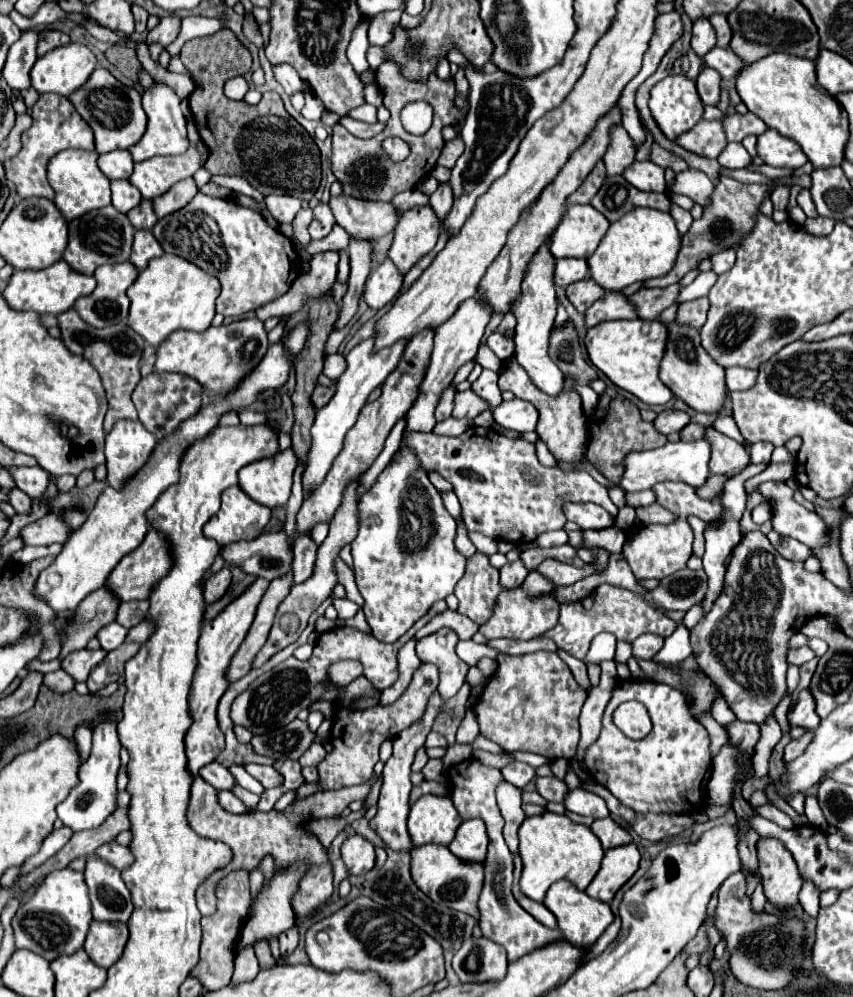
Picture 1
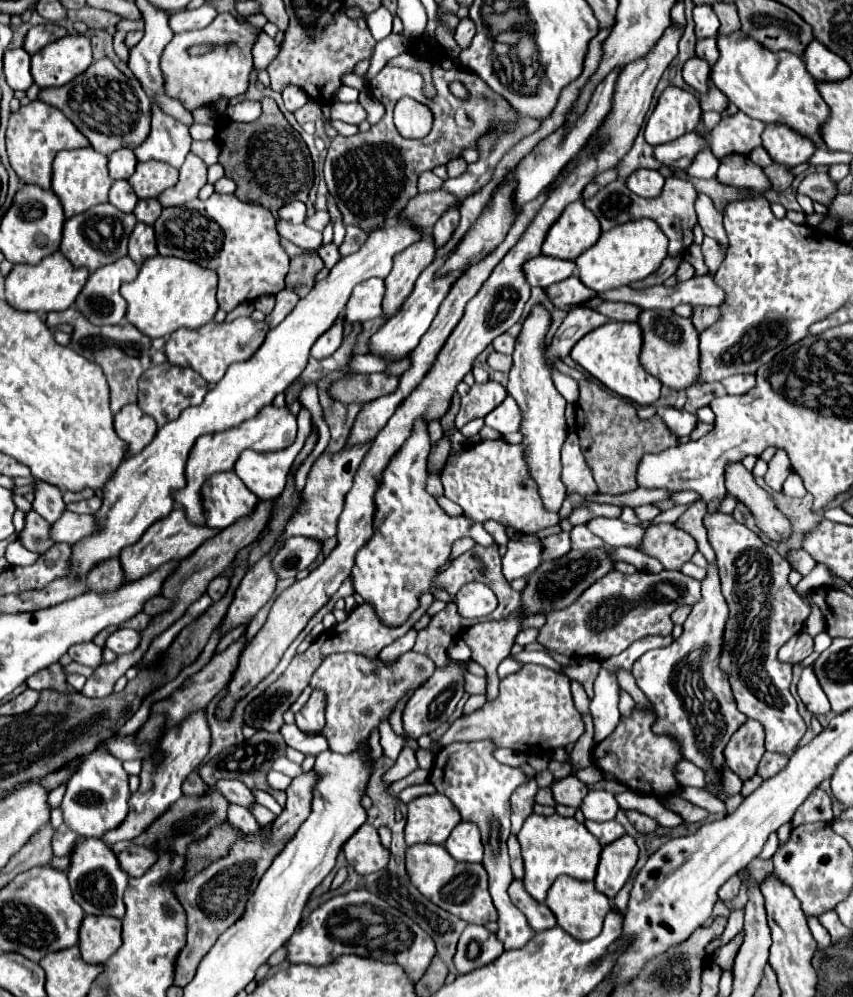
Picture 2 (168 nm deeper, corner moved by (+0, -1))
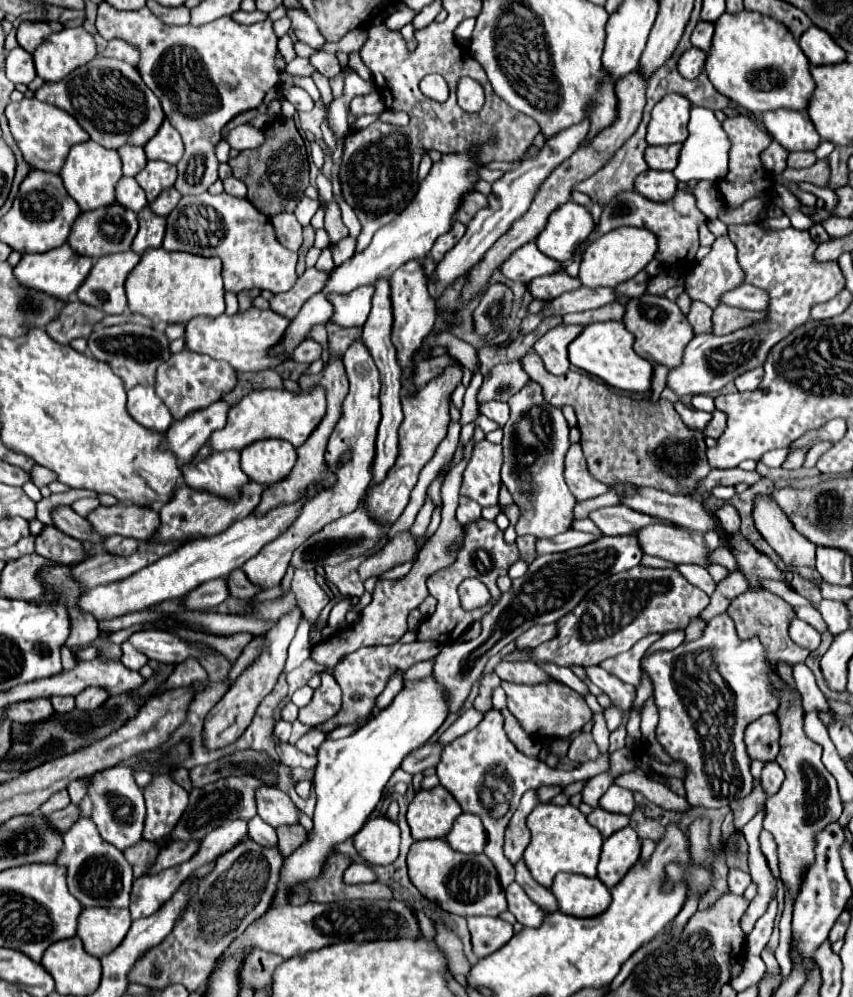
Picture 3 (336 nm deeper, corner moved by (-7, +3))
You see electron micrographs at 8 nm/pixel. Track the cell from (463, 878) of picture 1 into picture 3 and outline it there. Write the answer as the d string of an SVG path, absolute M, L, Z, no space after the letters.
M427 839L411 845L407 855L411 883L439 907L455 915L491 915L499 917L507 911L505 891L499 885L497 871L487 855L463 855L449 847L445 839Z

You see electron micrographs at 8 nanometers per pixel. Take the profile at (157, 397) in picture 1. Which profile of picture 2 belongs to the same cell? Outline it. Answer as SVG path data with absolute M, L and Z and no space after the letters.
M162 363L162 365L152 365L148 371L142 373L140 377L140 391L138 391L138 405L140 409L154 417L158 427L164 427L166 423L174 421L186 407L190 405L200 405L204 395L208 393L208 383L200 373L188 367L178 367L172 363Z

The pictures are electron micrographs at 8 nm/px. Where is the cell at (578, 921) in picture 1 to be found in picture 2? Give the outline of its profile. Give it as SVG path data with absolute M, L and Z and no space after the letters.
M560 875L552 883L552 887L548 891L548 897L546 897L546 905L554 913L554 917L558 919L558 925L580 941L594 939L600 933L602 921L612 907L610 899L604 897L602 893L598 893L592 881L578 881L578 879L572 879L568 875Z

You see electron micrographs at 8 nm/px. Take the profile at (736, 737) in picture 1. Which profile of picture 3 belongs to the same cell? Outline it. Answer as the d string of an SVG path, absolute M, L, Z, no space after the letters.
M763 715L745 729L745 745L751 759L769 761L779 753L779 725L775 715Z

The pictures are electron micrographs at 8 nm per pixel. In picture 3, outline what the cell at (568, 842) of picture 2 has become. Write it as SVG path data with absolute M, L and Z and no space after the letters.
M537 805L527 817L527 827L531 831L531 843L525 849L525 863L531 871L533 879L543 887L551 887L553 877L559 871L565 873L581 873L587 877L597 877L597 863L603 847L601 833L587 823L585 815L573 805Z

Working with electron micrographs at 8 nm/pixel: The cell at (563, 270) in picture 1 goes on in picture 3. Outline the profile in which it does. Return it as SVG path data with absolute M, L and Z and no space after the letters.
M531 241L523 247L519 247L503 265L501 265L501 273L511 279L511 281L523 281L529 283L535 277L543 277L543 275L553 275L557 271L561 271L561 263L539 253L537 245Z

